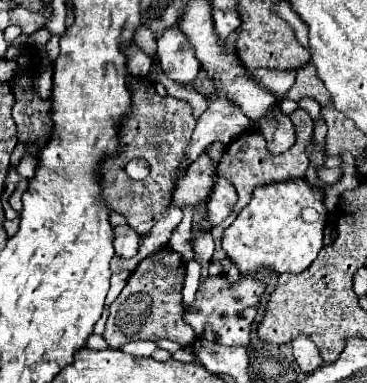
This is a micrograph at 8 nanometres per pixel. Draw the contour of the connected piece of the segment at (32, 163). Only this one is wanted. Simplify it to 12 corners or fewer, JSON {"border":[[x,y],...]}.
{"border":[[26,155],[18,165],[18,175],[32,179],[36,171],[36,159]]}

